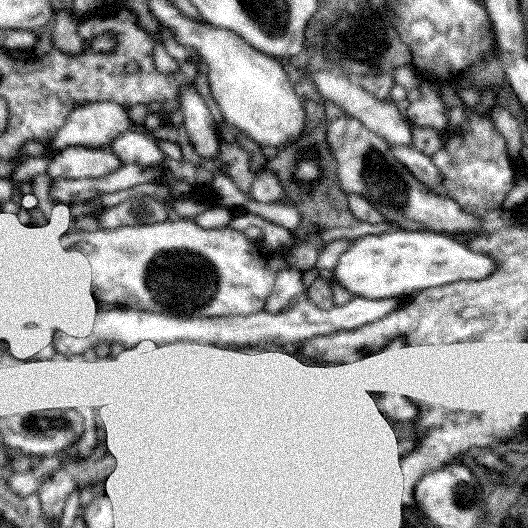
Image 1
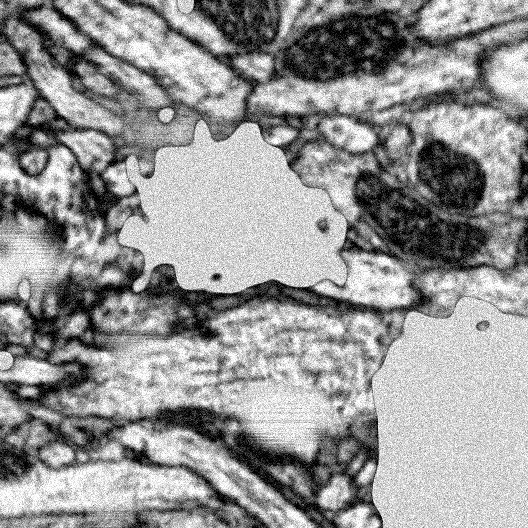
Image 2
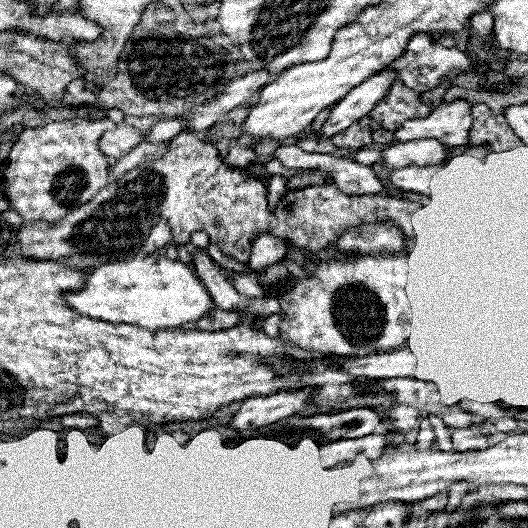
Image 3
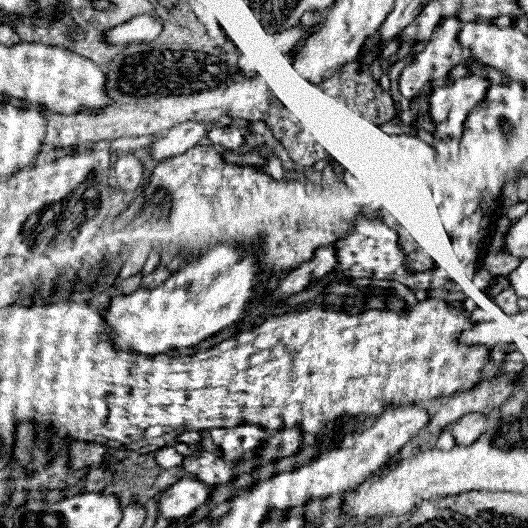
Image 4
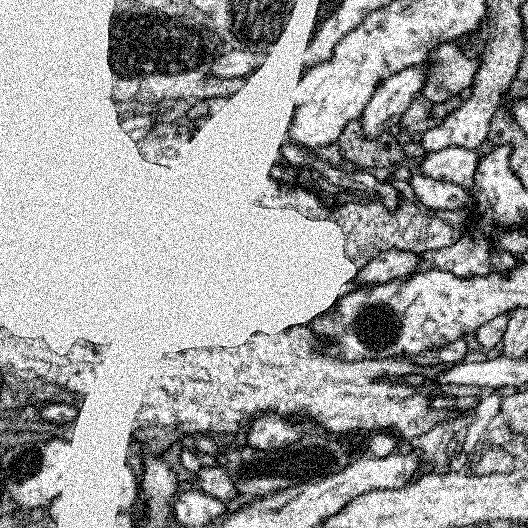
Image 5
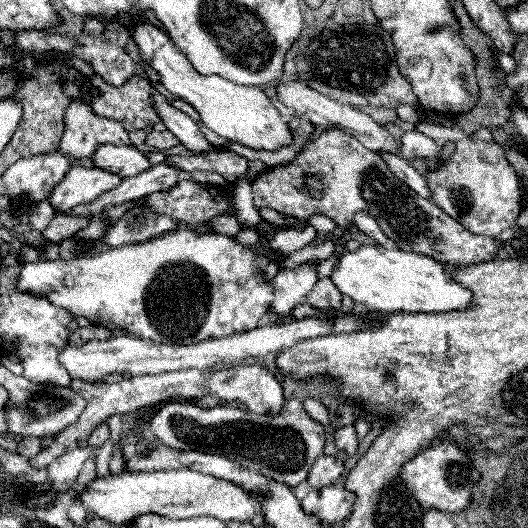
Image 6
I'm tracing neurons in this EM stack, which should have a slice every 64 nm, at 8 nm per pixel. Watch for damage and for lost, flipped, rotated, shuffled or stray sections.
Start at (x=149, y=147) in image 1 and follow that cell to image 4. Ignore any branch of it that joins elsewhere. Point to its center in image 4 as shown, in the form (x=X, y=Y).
(x=446, y=106)

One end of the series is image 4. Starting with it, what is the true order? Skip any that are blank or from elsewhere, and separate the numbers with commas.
4, 2, 5, 3, 6, 1

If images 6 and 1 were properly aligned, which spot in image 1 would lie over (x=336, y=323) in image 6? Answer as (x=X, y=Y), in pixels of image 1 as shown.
(x=330, y=320)

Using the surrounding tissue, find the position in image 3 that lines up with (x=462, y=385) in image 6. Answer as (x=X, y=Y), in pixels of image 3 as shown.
(x=59, y=383)

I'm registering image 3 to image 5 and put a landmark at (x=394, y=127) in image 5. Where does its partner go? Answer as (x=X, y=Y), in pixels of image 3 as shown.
(x=370, y=114)

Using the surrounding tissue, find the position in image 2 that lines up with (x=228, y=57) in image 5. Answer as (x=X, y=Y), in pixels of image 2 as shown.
(x=280, y=66)

